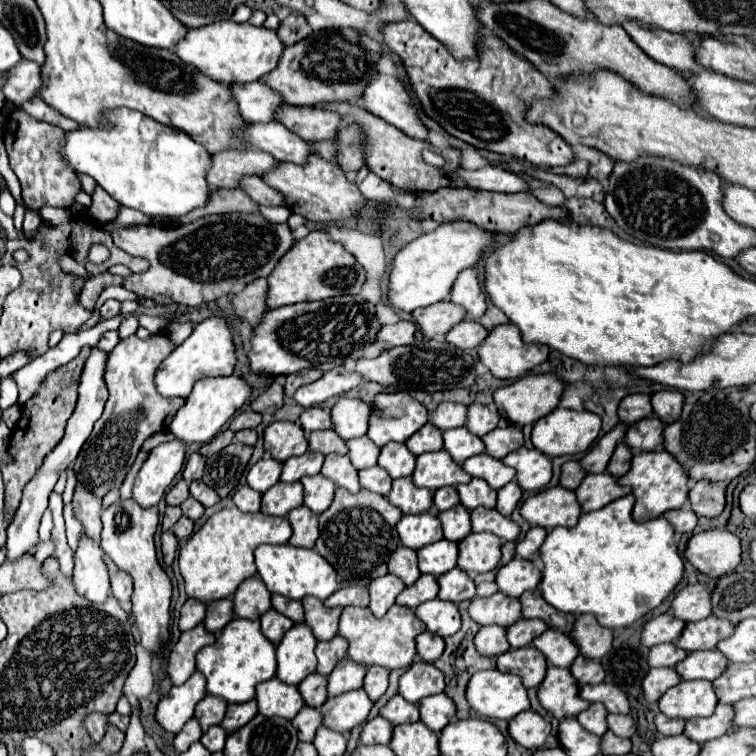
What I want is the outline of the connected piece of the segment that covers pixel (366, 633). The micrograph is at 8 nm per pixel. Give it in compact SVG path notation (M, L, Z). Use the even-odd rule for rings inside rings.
M394 604L386 616L376 618L368 608L354 608L354 606L346 606L342 616L340 616L340 630L338 634L342 634L348 642L348 656L364 666L384 666L388 670L394 668L408 668L416 656L416 636L422 634L426 630L426 626L416 618L414 610Z

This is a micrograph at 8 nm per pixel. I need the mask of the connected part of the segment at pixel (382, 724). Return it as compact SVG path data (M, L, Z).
M376 716L374 720L366 722L360 742L362 744L390 744L392 730L394 730L394 726L390 722L386 722L386 718Z

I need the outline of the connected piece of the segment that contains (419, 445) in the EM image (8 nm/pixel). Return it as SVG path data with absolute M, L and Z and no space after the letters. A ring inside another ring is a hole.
M426 422L414 436L410 436L410 440L406 442L406 446L410 448L410 452L414 452L416 456L426 454L426 452L434 452L440 450L444 446L442 442L442 432L438 428L434 428L432 422Z

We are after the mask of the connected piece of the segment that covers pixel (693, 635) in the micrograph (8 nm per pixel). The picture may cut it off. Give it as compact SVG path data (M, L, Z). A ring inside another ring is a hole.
M712 614L706 620L686 624L682 636L676 640L676 646L684 648L686 652L712 650L712 648L716 648L716 644L720 640L732 636L732 632L734 632L734 624Z

